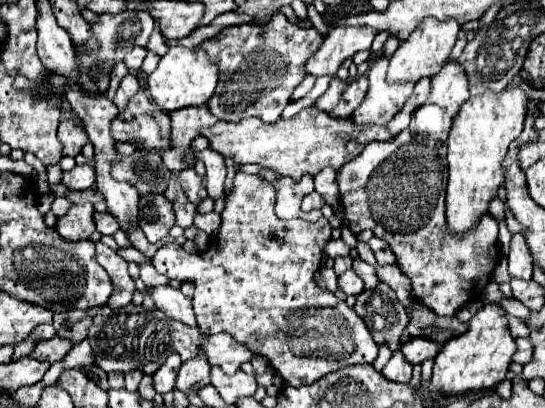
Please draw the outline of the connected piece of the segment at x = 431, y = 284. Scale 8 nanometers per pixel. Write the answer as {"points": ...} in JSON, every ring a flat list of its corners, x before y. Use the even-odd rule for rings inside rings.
{"points":[[444,63,442,71,432,77,432,93,428,101,414,113,410,127,396,135,392,141,368,143,366,149,354,161,346,163,338,173,342,207,350,231,372,229,376,237,384,239,398,257,398,267,402,269,402,273,410,277,416,301,424,303,438,315,456,315,464,303,474,299,486,287,486,283,490,283,490,273,498,265,498,223,492,215,482,217,478,227,462,235,448,233,444,217,444,191,448,175,446,139,456,111,460,111,462,103,466,103,470,97,468,81,464,77,464,69,458,63]]}

